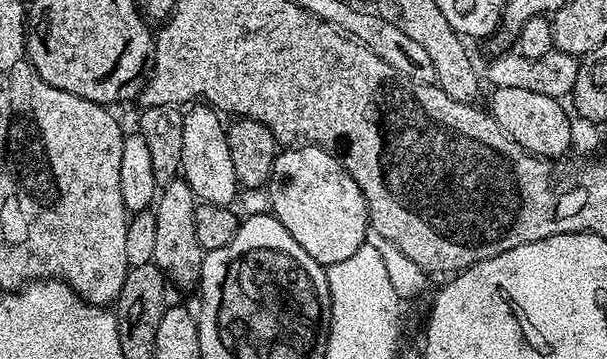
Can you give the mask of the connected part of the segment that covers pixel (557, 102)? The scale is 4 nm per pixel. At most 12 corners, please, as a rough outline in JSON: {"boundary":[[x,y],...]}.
{"boundary":[[493,87],[493,120],[550,161],[572,148],[560,98]]}

